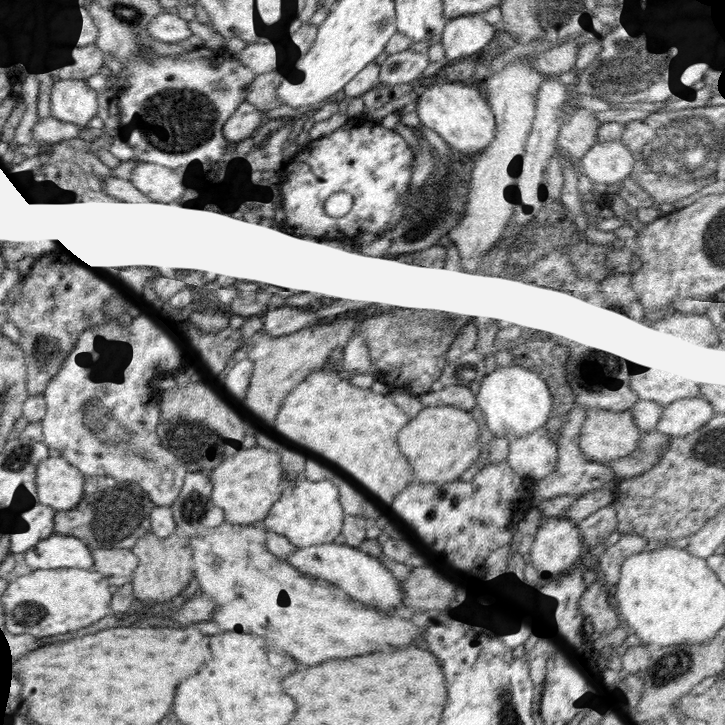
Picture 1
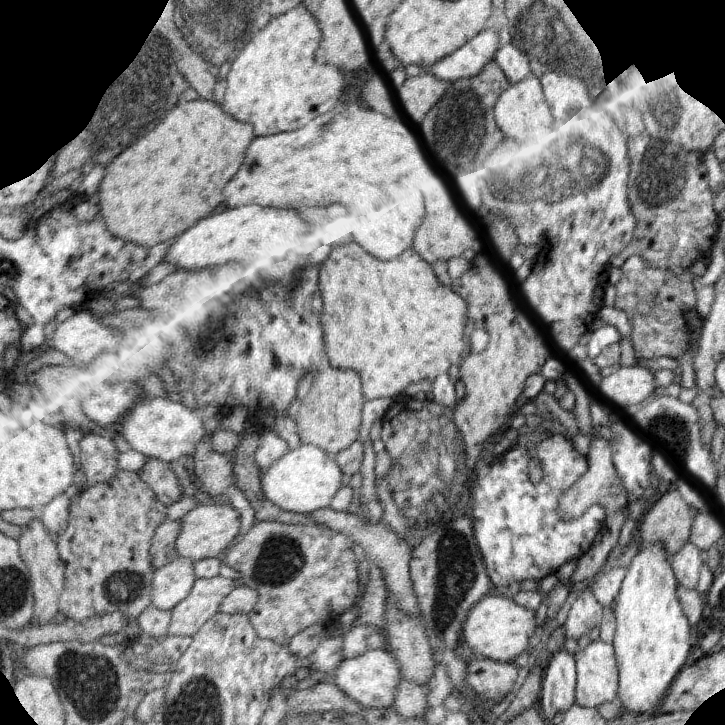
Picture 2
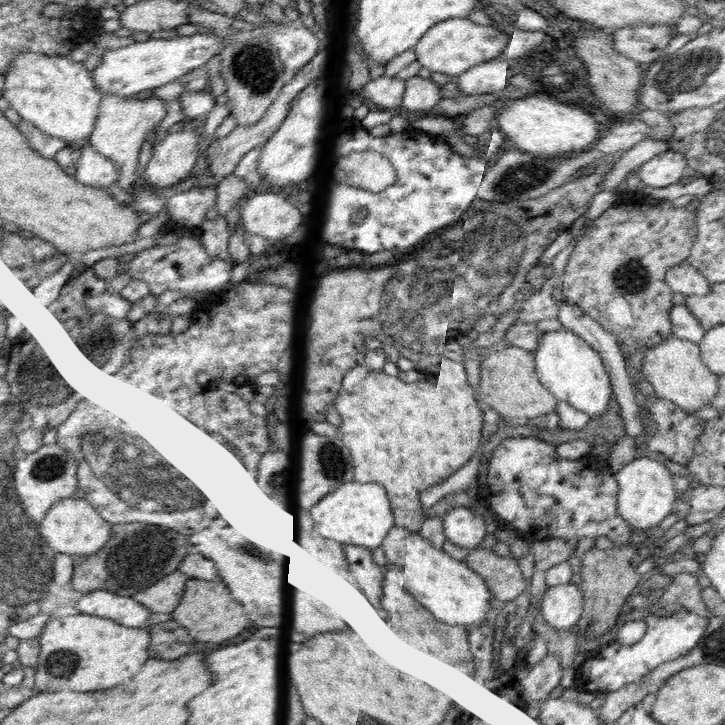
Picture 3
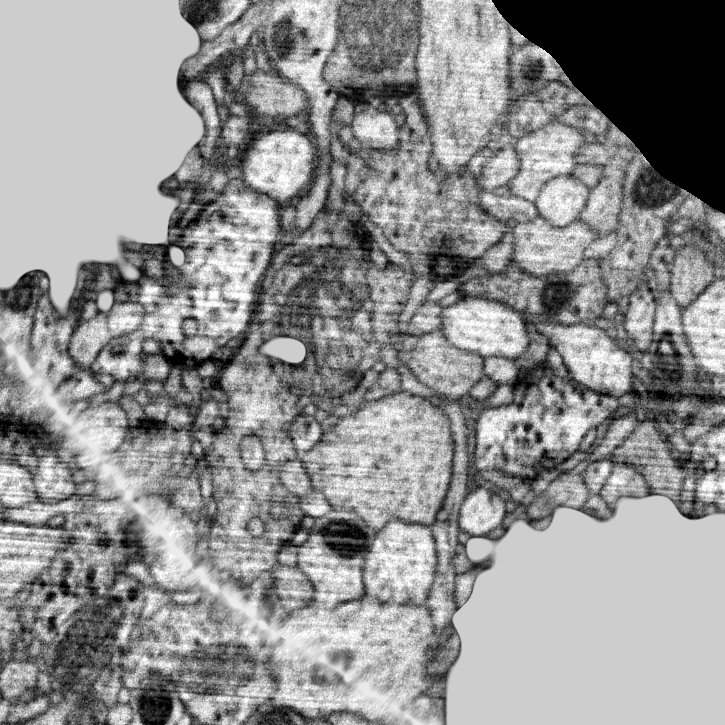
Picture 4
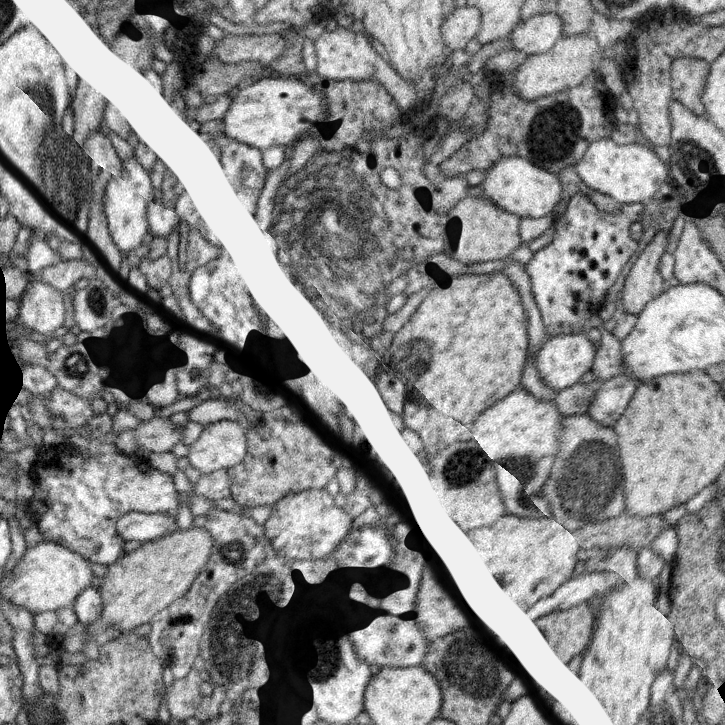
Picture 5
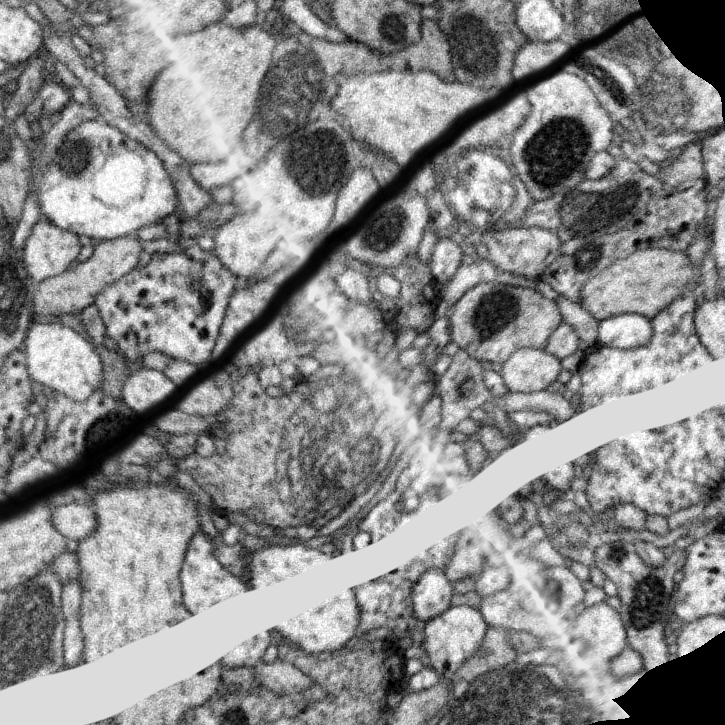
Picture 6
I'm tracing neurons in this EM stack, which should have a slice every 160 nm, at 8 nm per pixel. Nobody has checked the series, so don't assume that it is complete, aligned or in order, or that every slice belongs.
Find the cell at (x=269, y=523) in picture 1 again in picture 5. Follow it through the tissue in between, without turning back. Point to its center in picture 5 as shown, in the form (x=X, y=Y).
(x=511, y=439)

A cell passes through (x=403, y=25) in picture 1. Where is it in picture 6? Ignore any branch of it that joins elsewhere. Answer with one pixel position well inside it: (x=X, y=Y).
(x=450, y=639)

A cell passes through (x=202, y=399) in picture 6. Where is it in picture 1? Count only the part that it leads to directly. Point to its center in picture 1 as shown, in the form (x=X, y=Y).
(x=444, y=443)

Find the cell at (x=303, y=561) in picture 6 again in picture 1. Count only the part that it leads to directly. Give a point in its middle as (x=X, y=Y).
(x=458, y=113)

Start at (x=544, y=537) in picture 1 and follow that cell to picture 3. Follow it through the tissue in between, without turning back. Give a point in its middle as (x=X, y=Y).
(x=647, y=495)

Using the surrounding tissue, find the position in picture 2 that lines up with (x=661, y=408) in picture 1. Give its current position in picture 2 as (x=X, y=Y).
(x=202, y=572)

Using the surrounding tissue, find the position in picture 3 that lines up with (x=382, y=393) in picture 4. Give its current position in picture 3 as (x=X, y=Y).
(x=457, y=360)

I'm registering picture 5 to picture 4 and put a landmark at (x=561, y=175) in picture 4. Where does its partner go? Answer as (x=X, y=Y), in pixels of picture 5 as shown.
(x=513, y=16)

